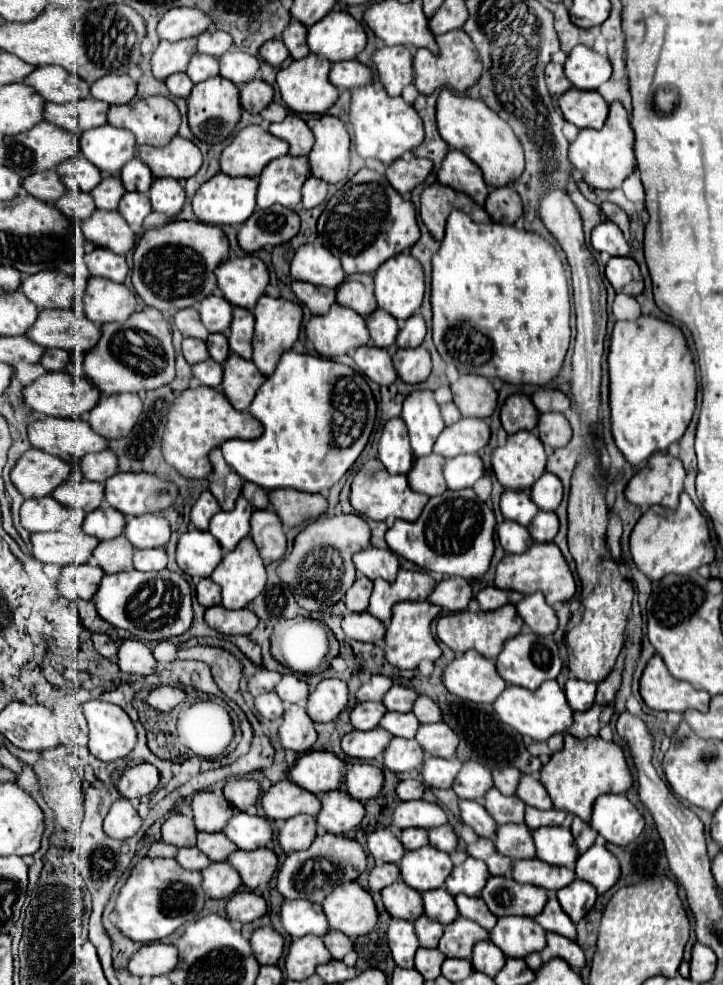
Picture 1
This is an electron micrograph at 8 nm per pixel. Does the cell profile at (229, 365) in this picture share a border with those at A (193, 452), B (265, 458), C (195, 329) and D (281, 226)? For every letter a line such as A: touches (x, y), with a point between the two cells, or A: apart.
A: touches (230, 402)
B: touches (255, 393)
C: apart
D: apart

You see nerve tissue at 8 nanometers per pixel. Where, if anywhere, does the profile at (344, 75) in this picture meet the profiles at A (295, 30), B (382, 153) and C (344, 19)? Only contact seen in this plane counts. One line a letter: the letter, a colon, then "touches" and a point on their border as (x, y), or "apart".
A: apart
B: touches (361, 85)
C: touches (343, 60)

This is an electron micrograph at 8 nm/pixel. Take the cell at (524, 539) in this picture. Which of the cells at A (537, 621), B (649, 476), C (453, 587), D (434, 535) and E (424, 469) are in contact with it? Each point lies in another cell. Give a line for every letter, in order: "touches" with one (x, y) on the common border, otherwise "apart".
A: apart
B: apart
C: apart
D: touches (495, 538)
E: apart

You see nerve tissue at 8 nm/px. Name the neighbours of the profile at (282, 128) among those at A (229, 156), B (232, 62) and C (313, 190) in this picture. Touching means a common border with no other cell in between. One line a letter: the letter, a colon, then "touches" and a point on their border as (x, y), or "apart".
A: touches (280, 139)
B: apart
C: apart

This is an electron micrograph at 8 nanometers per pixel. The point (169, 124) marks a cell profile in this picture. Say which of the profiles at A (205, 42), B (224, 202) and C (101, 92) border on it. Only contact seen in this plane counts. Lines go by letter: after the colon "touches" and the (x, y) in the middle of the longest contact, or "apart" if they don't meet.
A: apart
B: apart
C: touches (123, 103)

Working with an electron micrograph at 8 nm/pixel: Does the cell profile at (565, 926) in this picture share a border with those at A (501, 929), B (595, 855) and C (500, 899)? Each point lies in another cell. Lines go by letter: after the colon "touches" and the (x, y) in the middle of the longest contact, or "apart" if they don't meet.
A: touches (539, 925)
B: apart
C: touches (544, 905)

